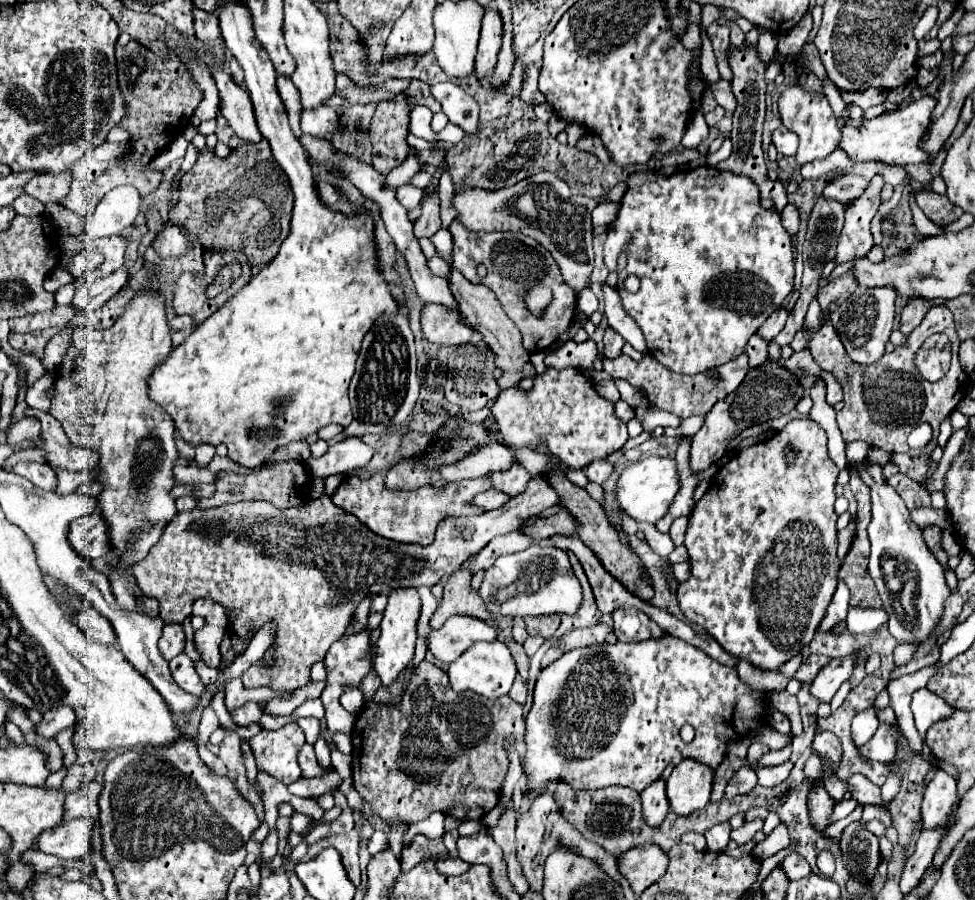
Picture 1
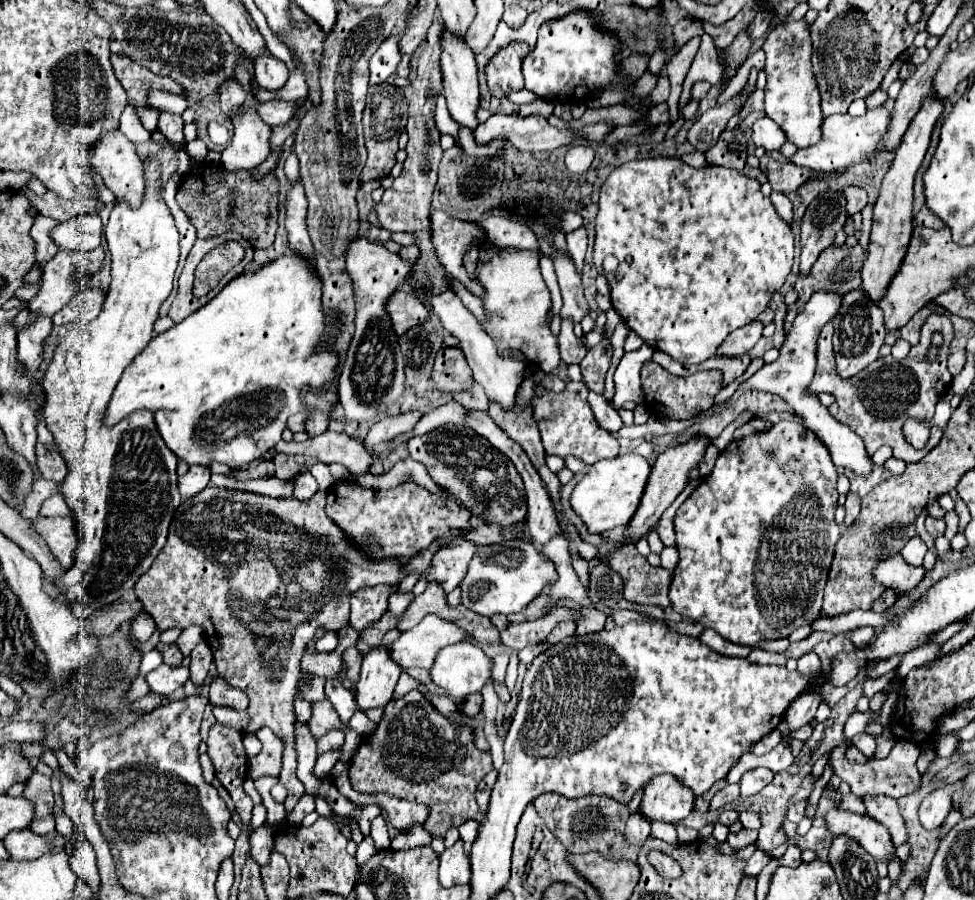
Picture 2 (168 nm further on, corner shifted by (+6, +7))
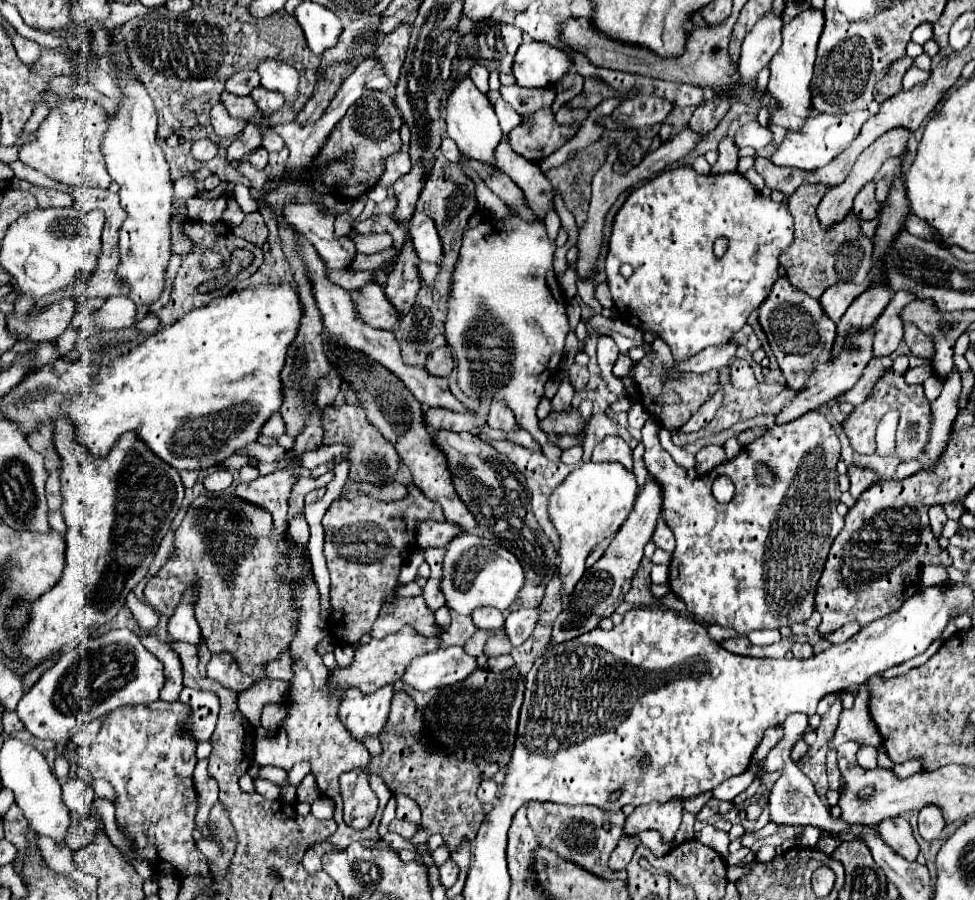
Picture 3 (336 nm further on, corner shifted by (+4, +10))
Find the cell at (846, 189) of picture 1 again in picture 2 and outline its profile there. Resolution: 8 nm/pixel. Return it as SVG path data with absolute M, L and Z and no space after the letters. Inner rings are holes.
M849 185L843 189L843 195L847 199L847 211L851 215L855 215L857 211L861 211L865 205L867 205L867 193L861 189L861 187L855 187L855 185Z

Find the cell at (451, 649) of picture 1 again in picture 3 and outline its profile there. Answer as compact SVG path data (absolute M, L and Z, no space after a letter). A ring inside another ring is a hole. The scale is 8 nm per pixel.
M411 626L401 628L395 634L389 634L381 640L369 640L367 644L363 644L361 648L355 650L353 662L347 668L333 668L329 670L329 692L347 692L349 688L357 688L363 694L371 694L381 686L393 684L409 666L409 662L429 650L437 650L439 648L439 638L425 638L421 634L417 634Z

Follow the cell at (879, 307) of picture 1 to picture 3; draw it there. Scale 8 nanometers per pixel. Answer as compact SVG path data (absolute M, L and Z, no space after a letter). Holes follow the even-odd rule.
M873 328L849 334L839 358L835 362L817 364L813 368L813 374L809 374L809 382L805 382L805 390L799 390L797 396L779 414L775 414L775 424L787 424L787 422L803 416L809 410L825 406L827 402L837 402L837 398L841 394L845 394L847 390L851 390L857 384L857 380L861 378L867 362L871 360L871 346L873 346Z

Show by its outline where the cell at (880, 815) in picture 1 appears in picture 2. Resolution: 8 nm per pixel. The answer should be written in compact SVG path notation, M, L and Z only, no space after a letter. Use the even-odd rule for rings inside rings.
M852 793L848 795L844 795L842 797L840 807L843 810L848 810L853 813L857 813L861 815L866 813L866 808L863 801L860 798L853 795Z

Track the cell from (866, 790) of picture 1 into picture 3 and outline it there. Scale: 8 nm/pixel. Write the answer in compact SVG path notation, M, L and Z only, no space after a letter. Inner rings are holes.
M889 818L885 822L879 824L879 832L881 832L881 838L885 840L885 844L889 844L889 848L899 854L901 858L913 862L919 854L919 846L913 838L913 832L911 832L911 824L905 820L905 818Z

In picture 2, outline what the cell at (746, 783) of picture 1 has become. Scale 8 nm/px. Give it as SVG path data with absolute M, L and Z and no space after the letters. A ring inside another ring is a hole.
M739 783L735 785L727 785L725 789L721 789L713 799L711 799L711 809L719 809L727 803L733 803L739 797Z

